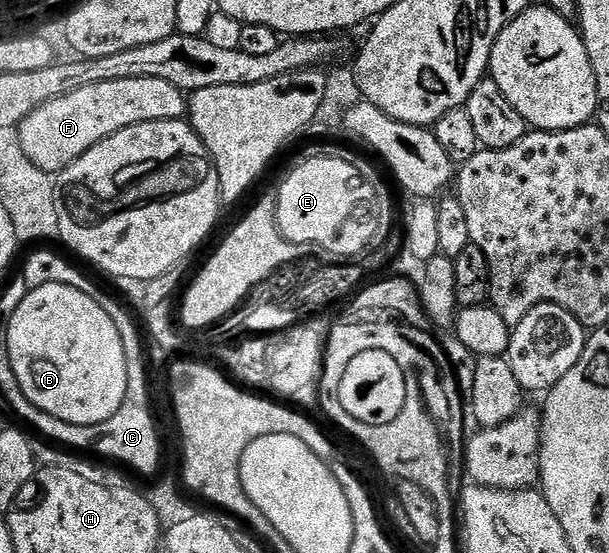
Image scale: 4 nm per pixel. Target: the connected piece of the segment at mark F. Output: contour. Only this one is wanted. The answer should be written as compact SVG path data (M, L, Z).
M123 78L122 80L102 80L91 84L83 84L74 87L63 96L56 96L48 100L42 108L37 108L19 125L21 145L43 171L56 174L62 172L71 162L75 162L84 152L91 150L101 140L105 140L111 134L123 130L127 126L135 126L152 120L179 120L186 115L187 96L180 92L171 82L163 82L163 78Z

